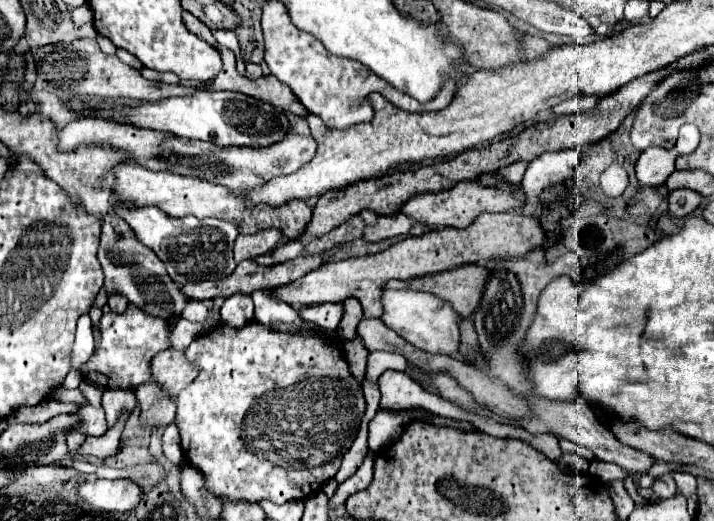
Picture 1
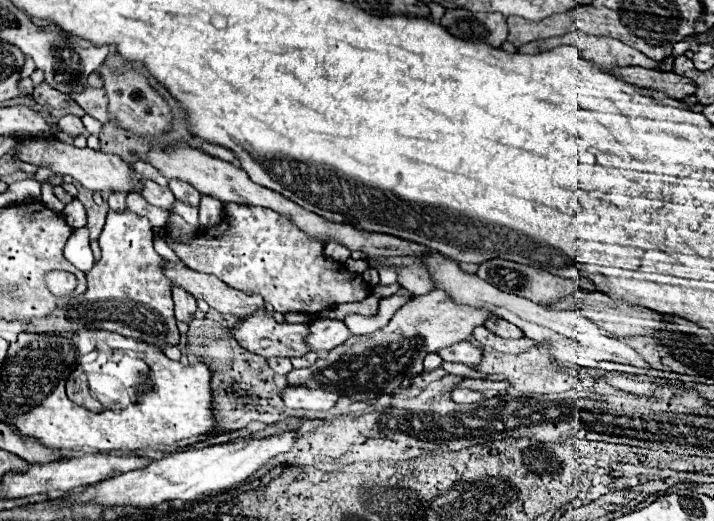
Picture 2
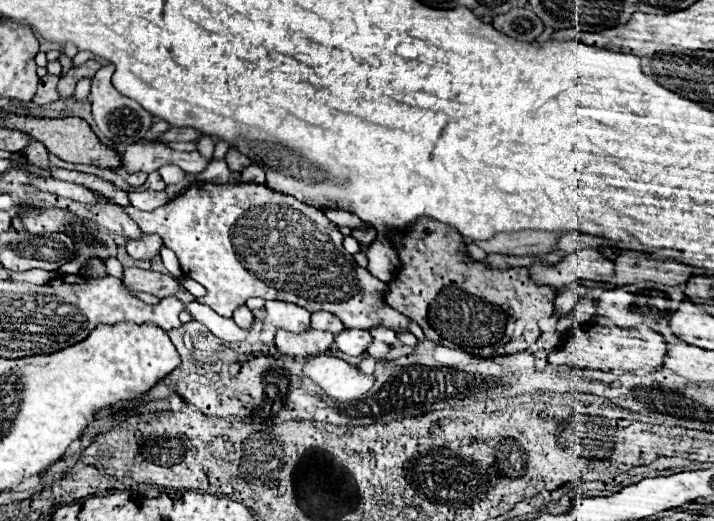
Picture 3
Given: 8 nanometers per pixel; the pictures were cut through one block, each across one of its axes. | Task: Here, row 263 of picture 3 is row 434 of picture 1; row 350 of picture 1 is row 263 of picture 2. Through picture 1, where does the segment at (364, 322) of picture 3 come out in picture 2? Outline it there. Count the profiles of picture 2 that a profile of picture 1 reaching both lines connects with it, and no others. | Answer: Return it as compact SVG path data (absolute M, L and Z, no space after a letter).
M226 204L224 218L216 226L198 230L188 242L174 240L168 232L166 242L188 268L214 274L248 296L260 294L282 314L322 312L336 304L360 302L372 292L364 278L348 272L340 262L322 256L324 240L306 236L288 216L278 216L274 210Z

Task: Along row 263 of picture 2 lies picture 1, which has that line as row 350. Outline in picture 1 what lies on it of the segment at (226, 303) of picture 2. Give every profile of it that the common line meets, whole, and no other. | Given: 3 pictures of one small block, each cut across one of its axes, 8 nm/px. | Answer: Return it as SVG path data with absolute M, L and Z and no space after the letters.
M164 350L150 362L152 382L168 394L168 398L176 398L182 388L186 388L196 376L198 370L190 366L190 362L178 350Z

